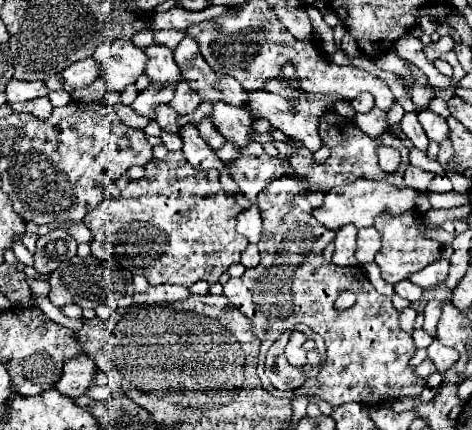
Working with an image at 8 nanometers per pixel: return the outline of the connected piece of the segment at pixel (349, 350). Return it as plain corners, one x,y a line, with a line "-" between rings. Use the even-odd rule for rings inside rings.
284,175
279,179
272,181
263,191
262,194
258,195
257,198
257,206
260,206
260,212
262,212
262,222
264,222
264,228
262,228
262,238
260,238
260,242
258,242
258,250
260,250
260,264
256,266
256,268
248,268
246,270
246,274
242,276
242,278
230,278
226,284
224,284
224,294
228,296
228,300
252,322
252,332
260,338
261,347
258,356
258,364
257,364
257,374
262,382
263,387
272,392
274,391
274,387
271,385
269,379
265,375
265,359
266,354
270,348
270,344
272,342
276,342
278,340
278,336
280,334
284,334
284,332
288,332
288,330
294,330
294,324
306,324
312,332
316,332
316,334
320,334
322,336
322,340
326,342
326,358
324,358
324,362
322,362
322,368
320,368
320,372
318,372
318,376
316,378
312,378
312,382
308,382
306,384
306,396
316,396
316,398
320,398
320,400
324,400
324,402
328,402
330,406
342,406
342,404
346,404
346,402
358,402
358,404
364,404
364,406
382,406
382,404
386,404
386,402
392,402
392,400
396,400
396,398
404,398
404,396
410,396
410,398
416,398
416,396
420,396
420,392
424,390
424,386
426,386
426,378
422,378
422,376
418,376
416,372
414,372
414,368
410,368
410,360
412,360
412,356
414,356
414,352
416,352
416,346
414,346
414,340
412,340
412,336
408,334
408,332
404,332
402,328
400,328
400,324
398,324
398,316
400,316
400,312
392,306
392,300
390,300
390,296
382,296
382,294
378,294
376,290
374,290
374,286
370,284
370,280
366,278
366,274
364,274
364,270
360,268
360,266
354,266
354,268
338,268
336,264
330,264
330,262
326,262
324,260
324,256
322,256
322,252
324,252
324,248
334,240
334,232
330,232
330,230
326,230
326,228
322,228
316,220
314,220
314,216
310,216
310,208
316,208
318,204
322,204
322,200
324,200
325,193
323,192
311,192
316,191
312,190
312,187
309,190
309,186
302,182
300,179
291,176
-
344,290
350,290
350,292
354,292
356,294
356,304
352,306
352,308
348,308
348,310
336,310
334,308
334,302
336,302
336,298
338,298
338,294
340,292
344,292

